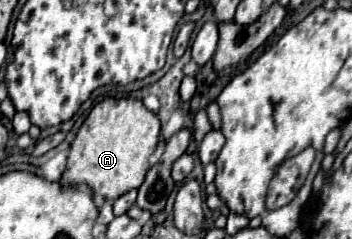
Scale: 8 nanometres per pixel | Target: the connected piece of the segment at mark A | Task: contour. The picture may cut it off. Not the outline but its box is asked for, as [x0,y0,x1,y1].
[62,98,160,200]

